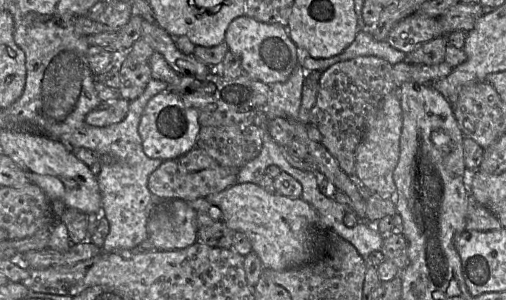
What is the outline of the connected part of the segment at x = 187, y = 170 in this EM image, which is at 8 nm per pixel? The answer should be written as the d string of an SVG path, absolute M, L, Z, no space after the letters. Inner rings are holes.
M196 147L178 158L163 161L149 176L148 189L157 200L182 199L190 202L221 192L235 183L237 169L220 165L205 151Z

